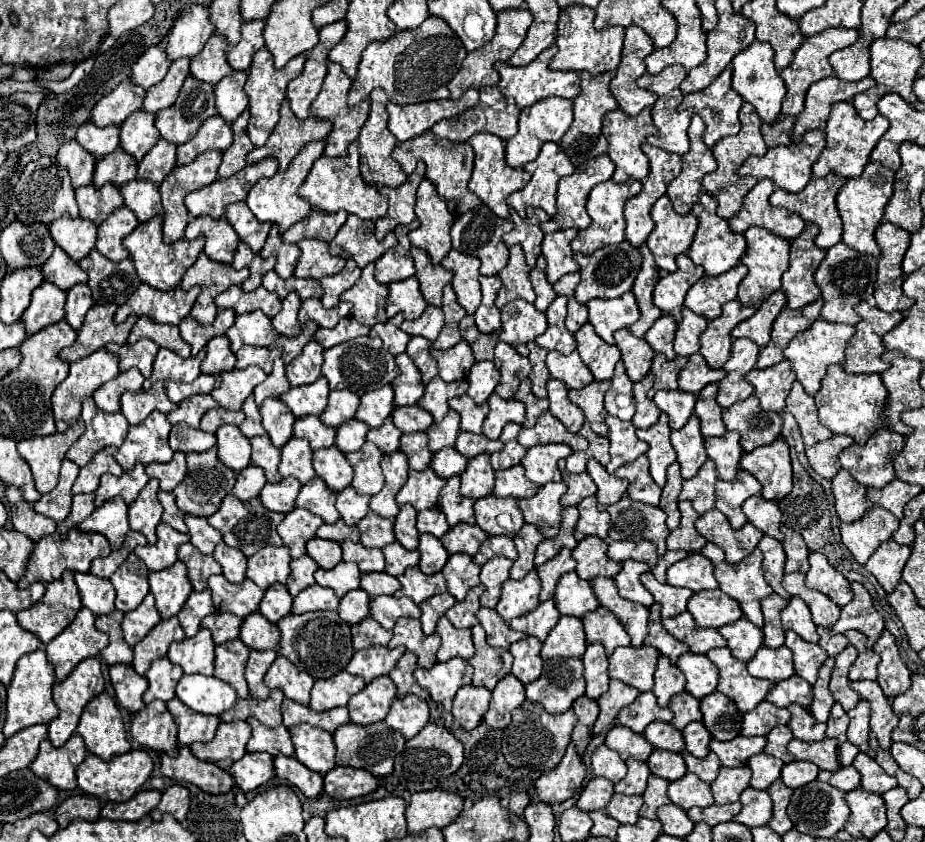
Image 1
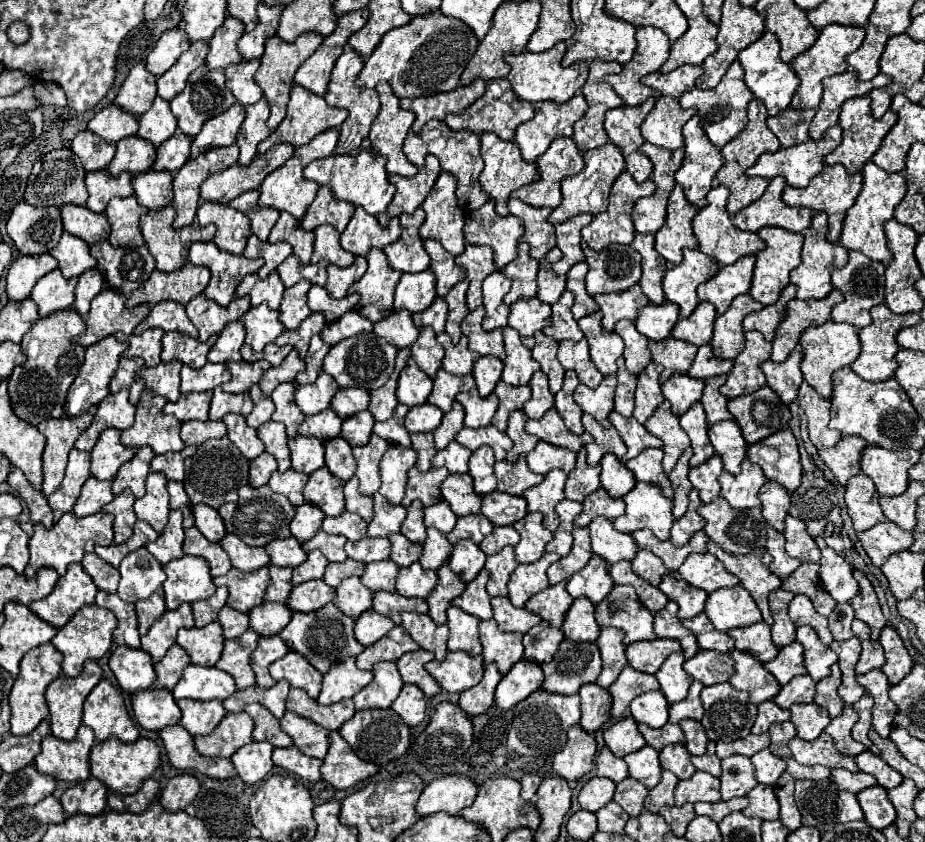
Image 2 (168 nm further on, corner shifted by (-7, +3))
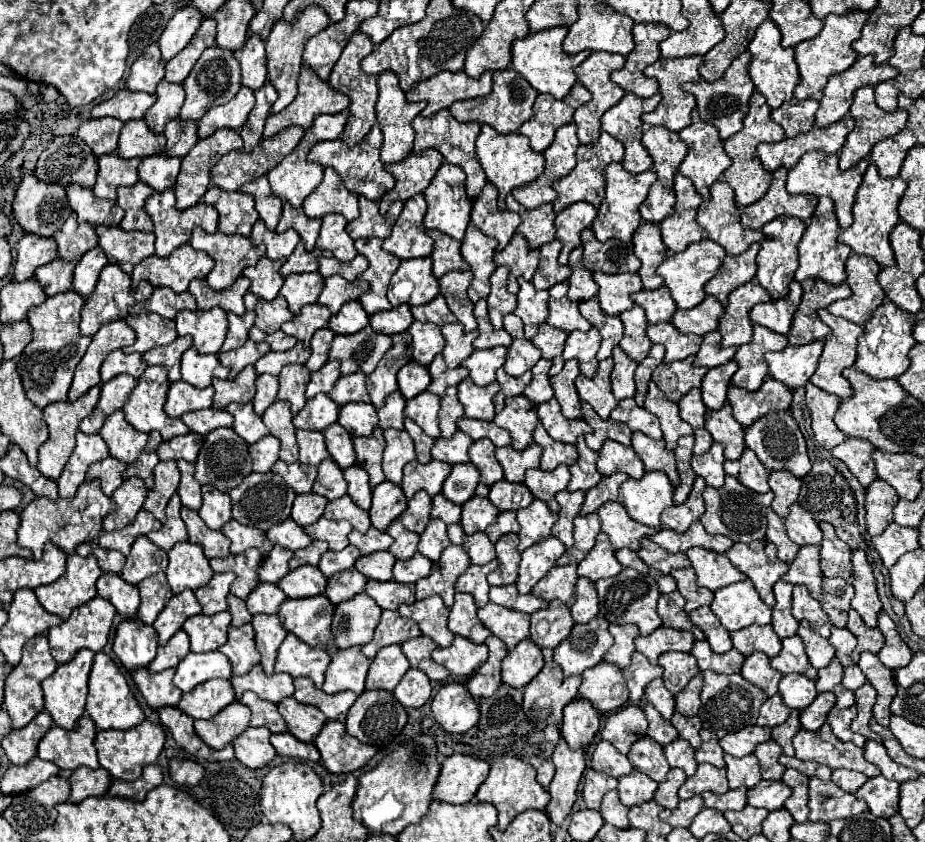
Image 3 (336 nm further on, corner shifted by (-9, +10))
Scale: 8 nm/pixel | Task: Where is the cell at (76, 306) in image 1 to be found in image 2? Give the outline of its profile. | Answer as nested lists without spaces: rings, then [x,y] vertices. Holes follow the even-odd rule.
[[[88,269],[84,275],[78,277],[76,285],[76,301],[74,301],[74,311],[80,317],[88,315],[90,301],[104,289],[104,277],[96,269]]]

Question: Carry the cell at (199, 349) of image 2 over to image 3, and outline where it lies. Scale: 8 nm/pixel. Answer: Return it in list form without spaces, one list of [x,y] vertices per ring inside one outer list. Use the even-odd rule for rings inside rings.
[[[222,308],[210,310],[182,310],[176,316],[176,330],[180,336],[192,336],[194,348],[202,354],[216,354],[226,338],[228,320]]]

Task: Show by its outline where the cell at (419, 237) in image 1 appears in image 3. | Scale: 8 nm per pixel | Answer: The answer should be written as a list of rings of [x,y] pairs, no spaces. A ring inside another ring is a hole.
[[[444,162],[440,166],[434,180],[424,190],[424,198],[428,202],[428,210],[426,210],[426,216],[424,216],[426,228],[434,228],[434,230],[440,230],[448,236],[454,236],[454,240],[464,238],[466,226],[470,224],[470,210],[472,210],[472,202],[468,200],[468,196],[464,192],[464,182],[466,182],[466,174],[462,172],[462,168],[448,164],[448,162]]]

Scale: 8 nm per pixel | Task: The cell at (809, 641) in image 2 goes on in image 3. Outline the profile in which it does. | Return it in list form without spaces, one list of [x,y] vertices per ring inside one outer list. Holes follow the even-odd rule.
[[[802,620],[802,622],[800,622],[798,636],[804,640],[806,656],[808,656],[810,664],[812,664],[816,670],[824,668],[824,666],[834,658],[834,646],[832,646],[826,638],[818,636],[816,632],[812,632],[806,620]]]

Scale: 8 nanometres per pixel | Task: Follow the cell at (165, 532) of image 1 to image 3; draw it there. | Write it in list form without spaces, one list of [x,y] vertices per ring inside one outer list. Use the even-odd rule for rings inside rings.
[[[174,494],[172,500],[170,500],[170,504],[168,504],[168,508],[166,508],[166,522],[162,524],[162,528],[156,530],[156,532],[148,532],[148,538],[156,546],[160,546],[162,550],[166,550],[166,552],[170,552],[176,542],[188,540],[186,524],[180,518],[180,506],[182,506],[180,498]]]

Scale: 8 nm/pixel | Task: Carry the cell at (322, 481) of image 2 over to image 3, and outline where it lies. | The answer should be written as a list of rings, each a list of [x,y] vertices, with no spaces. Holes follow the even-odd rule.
[[[328,458],[326,462],[318,466],[318,476],[316,476],[312,492],[326,496],[328,500],[336,500],[346,494],[346,488],[348,484],[342,476],[342,468],[332,458]]]

